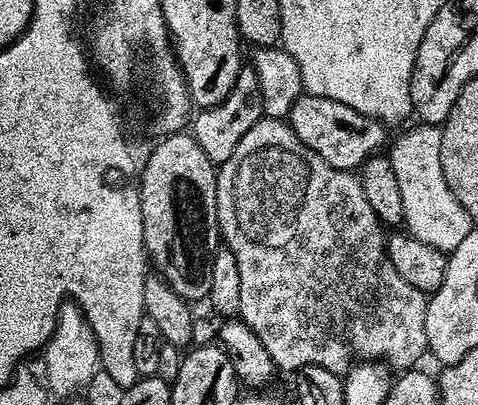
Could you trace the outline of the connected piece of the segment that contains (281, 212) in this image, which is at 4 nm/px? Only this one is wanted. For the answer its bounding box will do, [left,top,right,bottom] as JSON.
[216,117,428,374]

